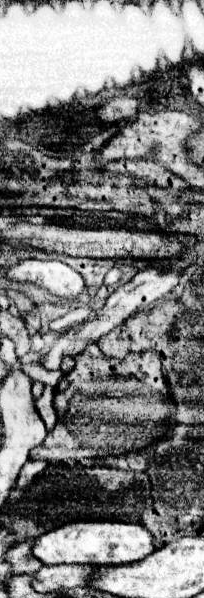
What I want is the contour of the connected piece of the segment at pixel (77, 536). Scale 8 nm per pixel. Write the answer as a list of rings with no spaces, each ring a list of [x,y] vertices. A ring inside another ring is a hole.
[[[71,521],[49,533],[43,533],[33,543],[33,555],[45,565],[89,563],[89,565],[125,565],[145,559],[155,551],[151,531],[141,523],[123,521]]]

